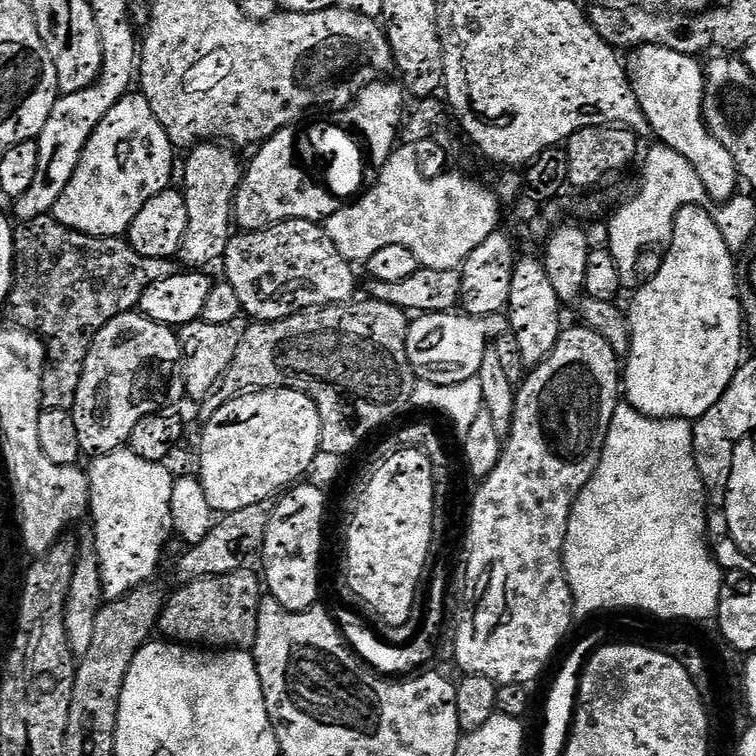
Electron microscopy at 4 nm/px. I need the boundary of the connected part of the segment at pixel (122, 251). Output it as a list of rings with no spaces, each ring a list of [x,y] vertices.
[[[51,214],[23,221],[14,235],[16,271],[6,311],[12,315],[11,323],[15,327],[36,333],[44,342],[46,367],[42,374],[41,405],[48,410],[71,410],[78,394],[78,384],[82,382],[86,354],[90,354],[98,330],[123,312],[133,311],[144,291],[154,282],[170,278],[178,271],[178,264],[175,259],[146,258],[135,252],[127,239],[119,236],[89,236],[87,232],[76,232],[59,224]]]

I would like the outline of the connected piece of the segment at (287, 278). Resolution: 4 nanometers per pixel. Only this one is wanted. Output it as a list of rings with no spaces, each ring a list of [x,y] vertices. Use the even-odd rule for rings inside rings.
[[[278,220],[263,228],[240,230],[231,237],[222,259],[226,282],[234,288],[243,315],[256,322],[281,320],[308,308],[347,304],[357,295],[353,261],[347,260],[328,237],[327,227],[315,220]]]

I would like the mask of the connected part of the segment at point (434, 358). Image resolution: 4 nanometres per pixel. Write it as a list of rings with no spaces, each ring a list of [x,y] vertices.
[[[463,310],[422,312],[409,323],[406,354],[417,377],[426,384],[461,384],[481,374],[484,359],[490,356],[487,319],[470,316]]]

